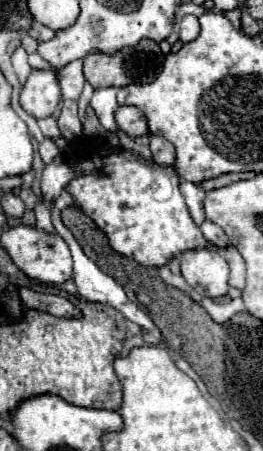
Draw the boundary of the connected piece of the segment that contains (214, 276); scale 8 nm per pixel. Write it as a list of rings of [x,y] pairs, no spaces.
[[[188,250],[180,256],[184,280],[208,298],[222,298],[228,294],[228,262],[210,250]]]

